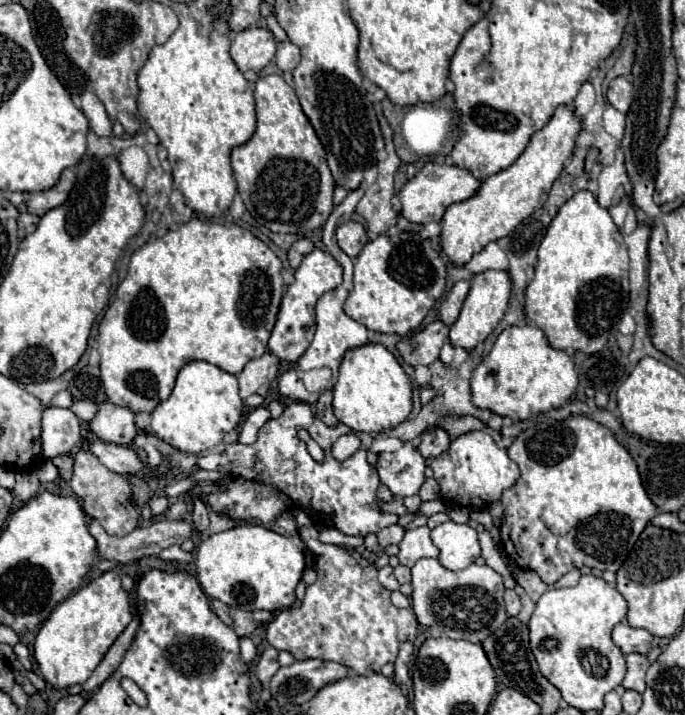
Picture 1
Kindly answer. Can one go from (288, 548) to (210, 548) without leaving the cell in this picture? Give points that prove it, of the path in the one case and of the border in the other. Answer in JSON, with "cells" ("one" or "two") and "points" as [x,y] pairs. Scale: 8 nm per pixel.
{"cells":"one","points":[[285,554],[260,557],[229,561]]}

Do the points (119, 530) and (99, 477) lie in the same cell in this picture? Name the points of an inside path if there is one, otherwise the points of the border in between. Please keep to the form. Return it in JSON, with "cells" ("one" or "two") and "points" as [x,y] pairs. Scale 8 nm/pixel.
{"cells":"one","points":[[99,487]]}

